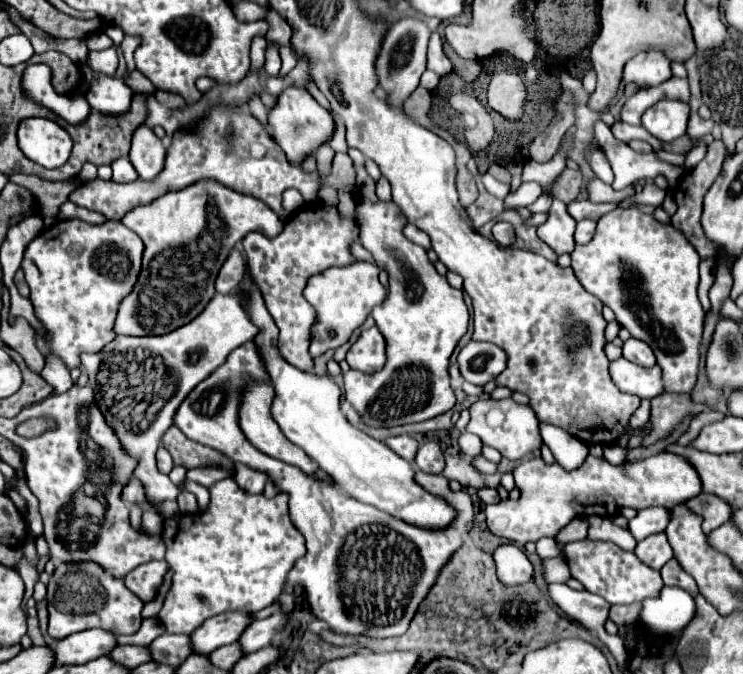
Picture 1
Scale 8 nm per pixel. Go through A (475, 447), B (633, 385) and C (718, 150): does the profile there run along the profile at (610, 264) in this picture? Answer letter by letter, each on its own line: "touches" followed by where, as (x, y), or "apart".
A: apart
B: touches (661, 376)
C: touches (687, 239)

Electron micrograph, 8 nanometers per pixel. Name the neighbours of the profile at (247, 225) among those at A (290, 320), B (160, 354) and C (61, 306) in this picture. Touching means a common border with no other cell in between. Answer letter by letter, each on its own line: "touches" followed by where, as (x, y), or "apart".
A: touches (263, 234)
B: touches (169, 331)
C: touches (138, 273)

